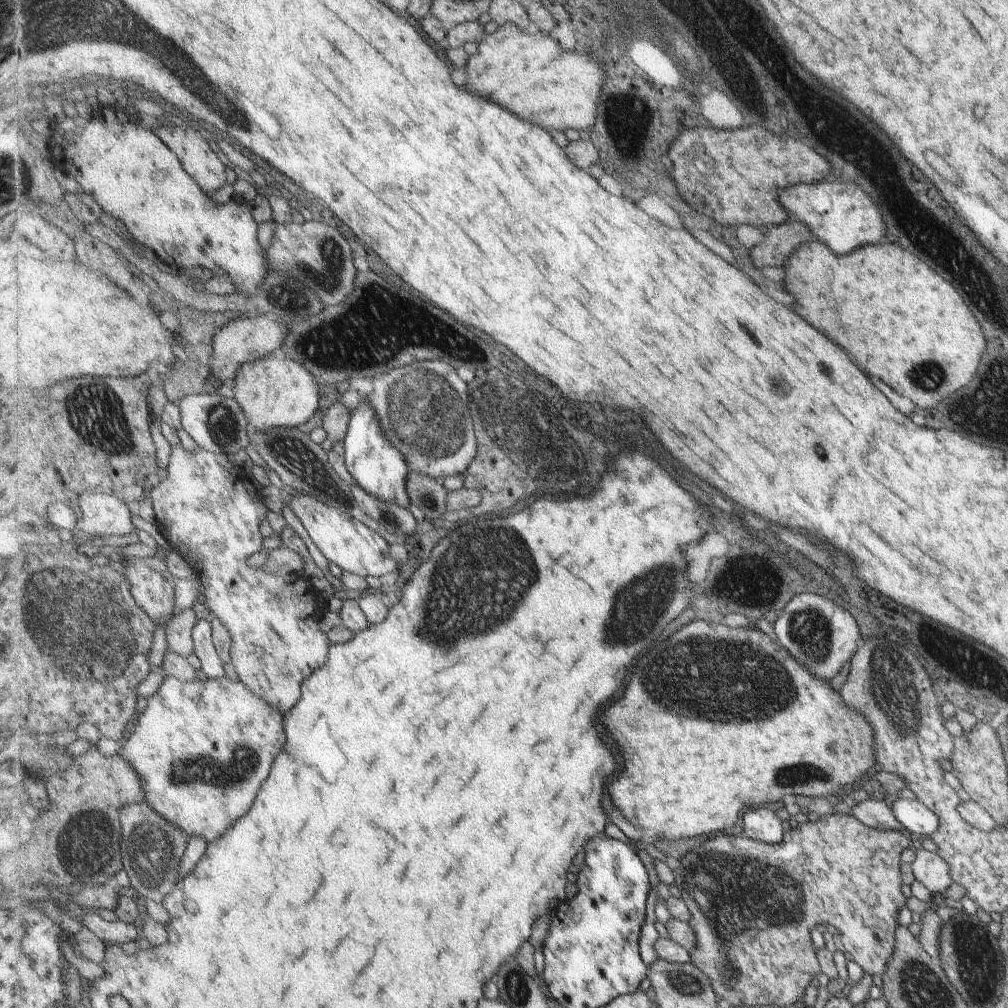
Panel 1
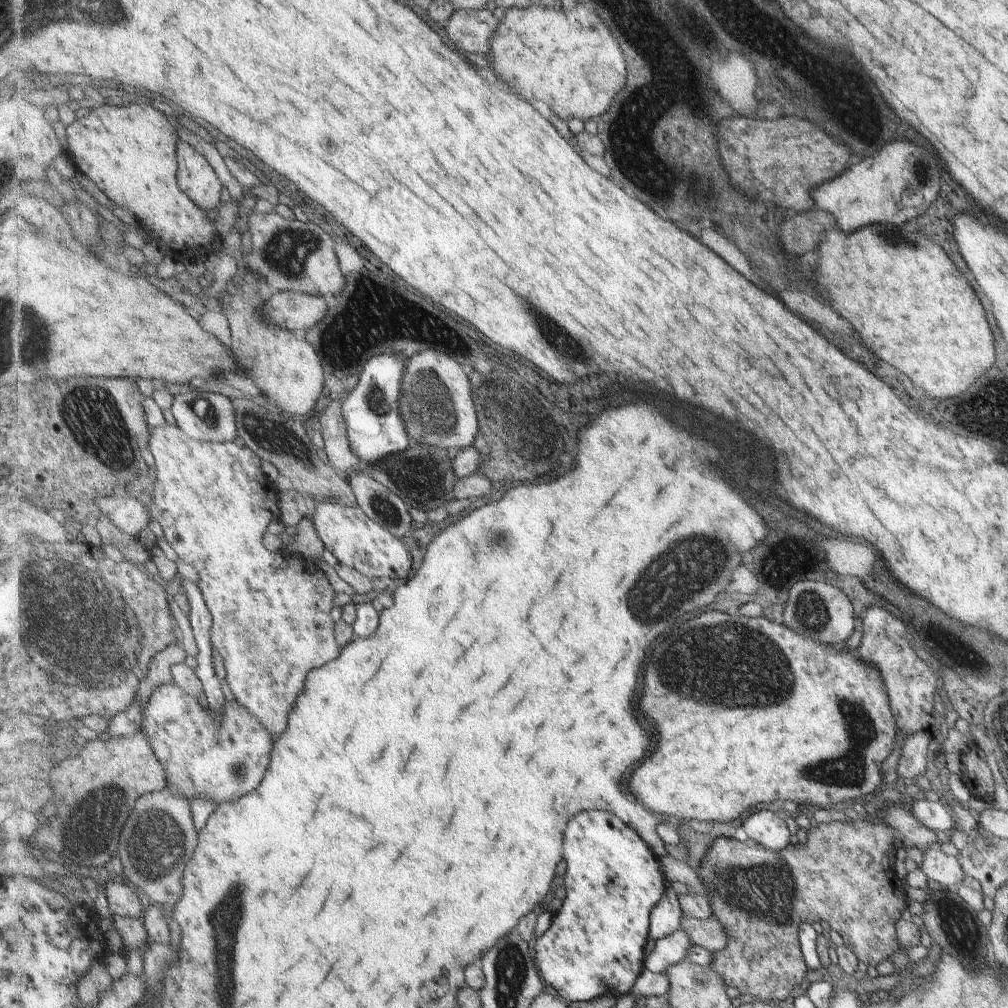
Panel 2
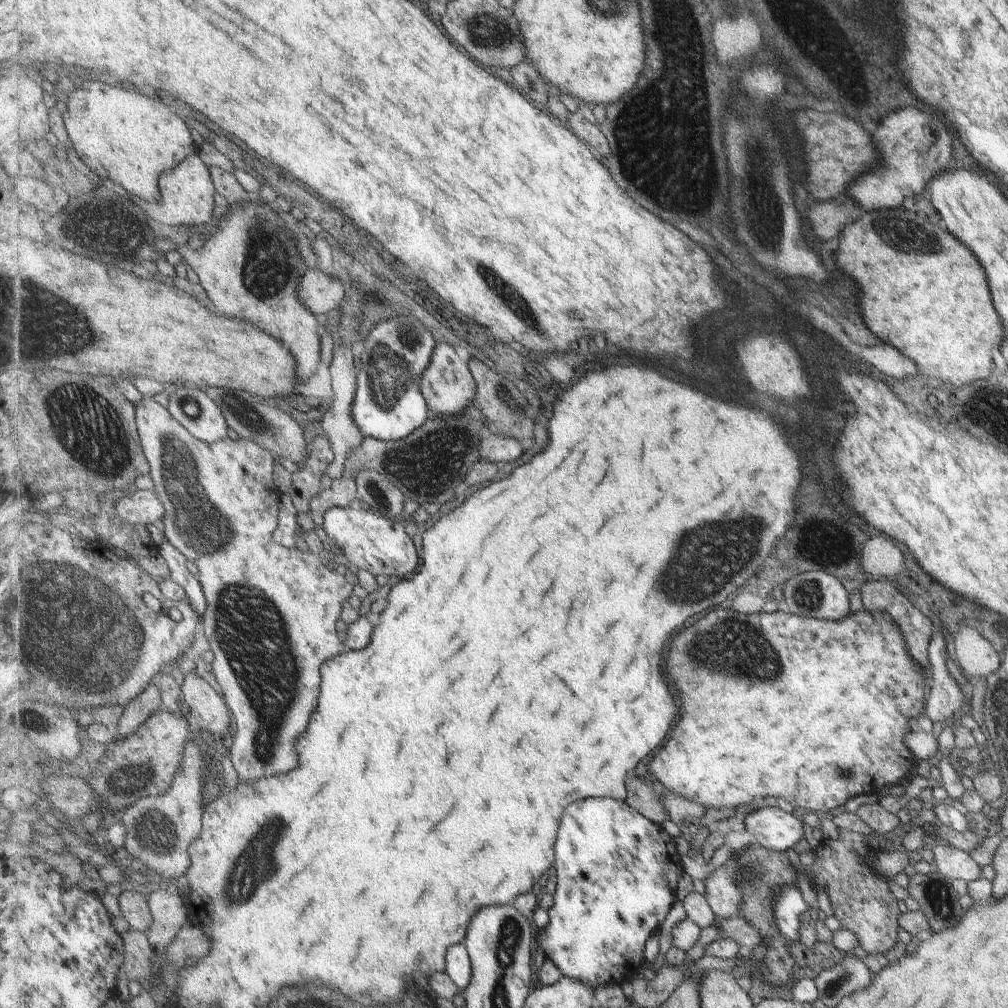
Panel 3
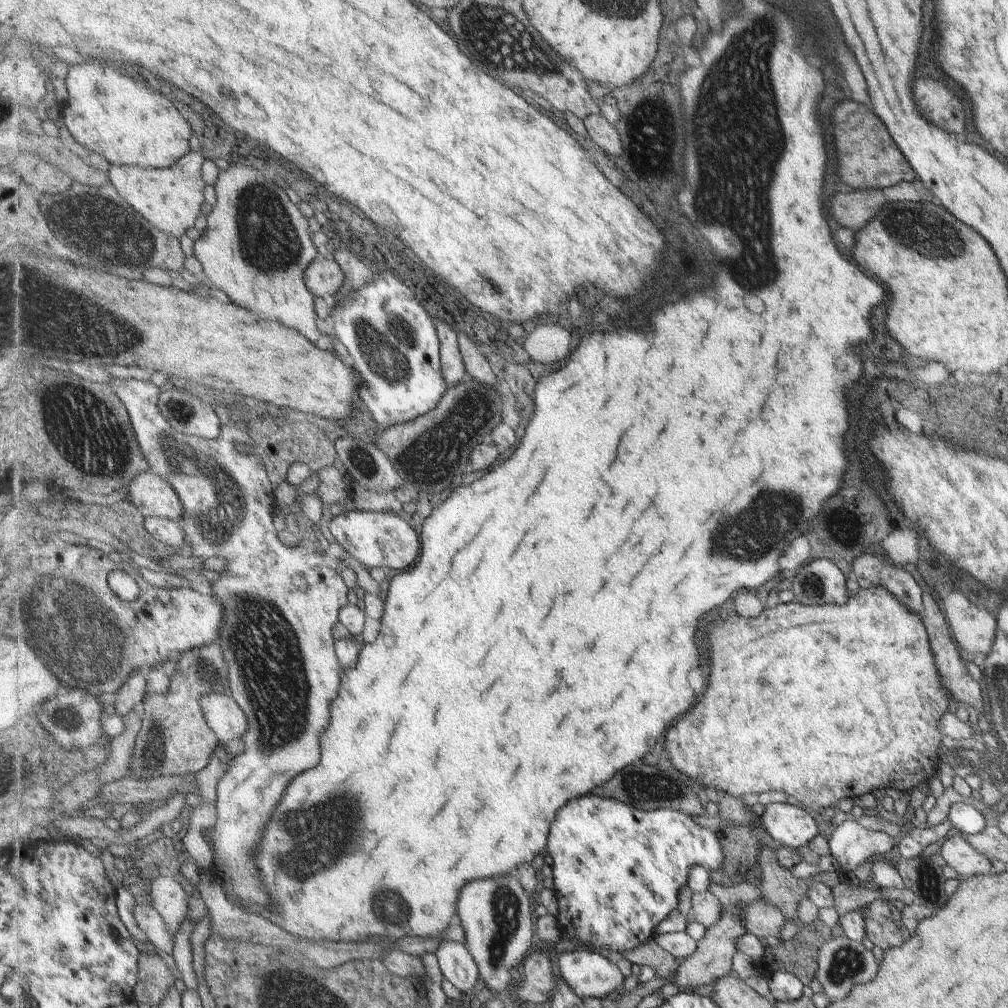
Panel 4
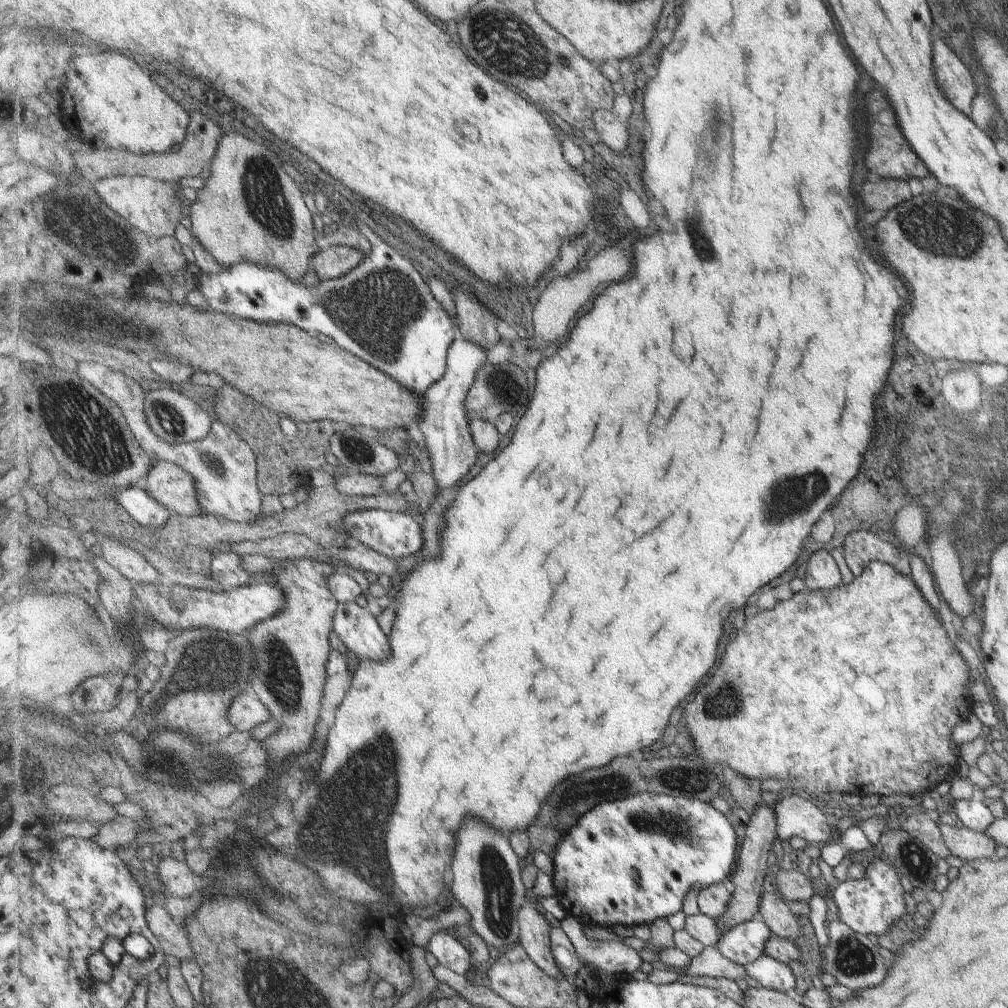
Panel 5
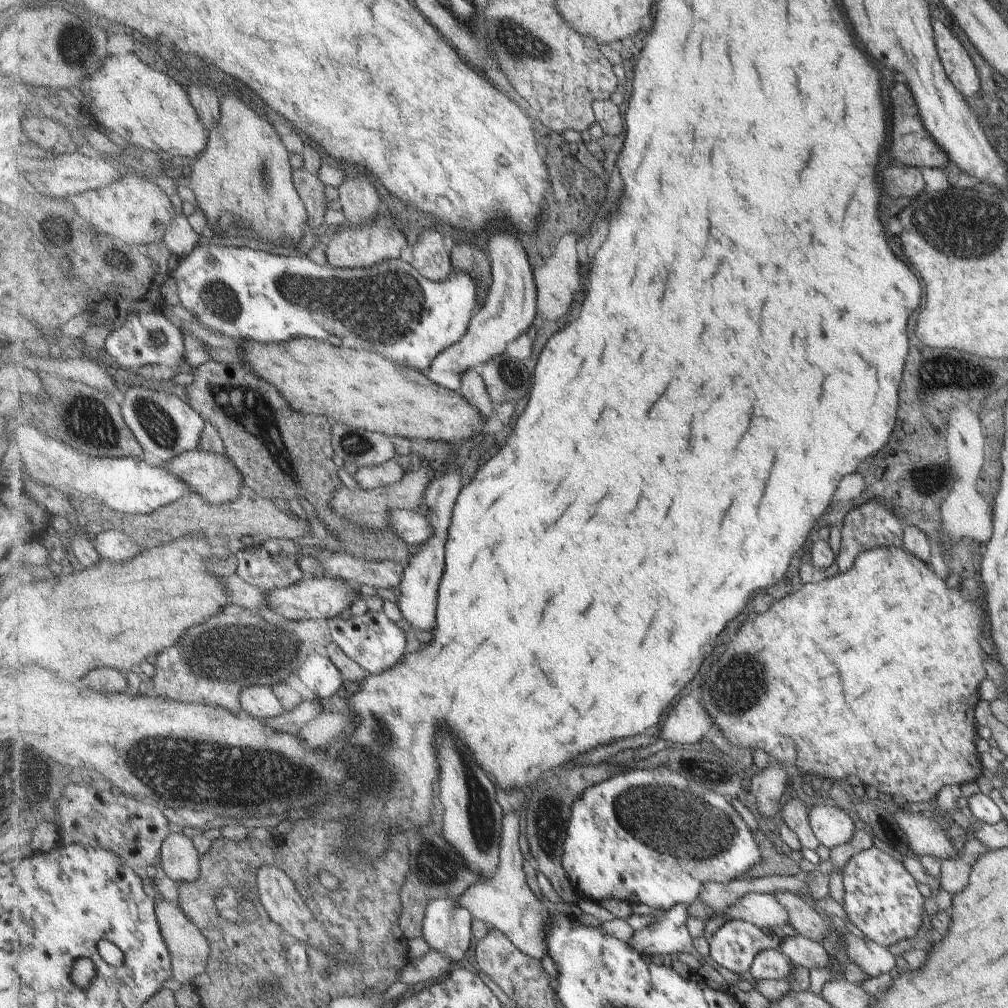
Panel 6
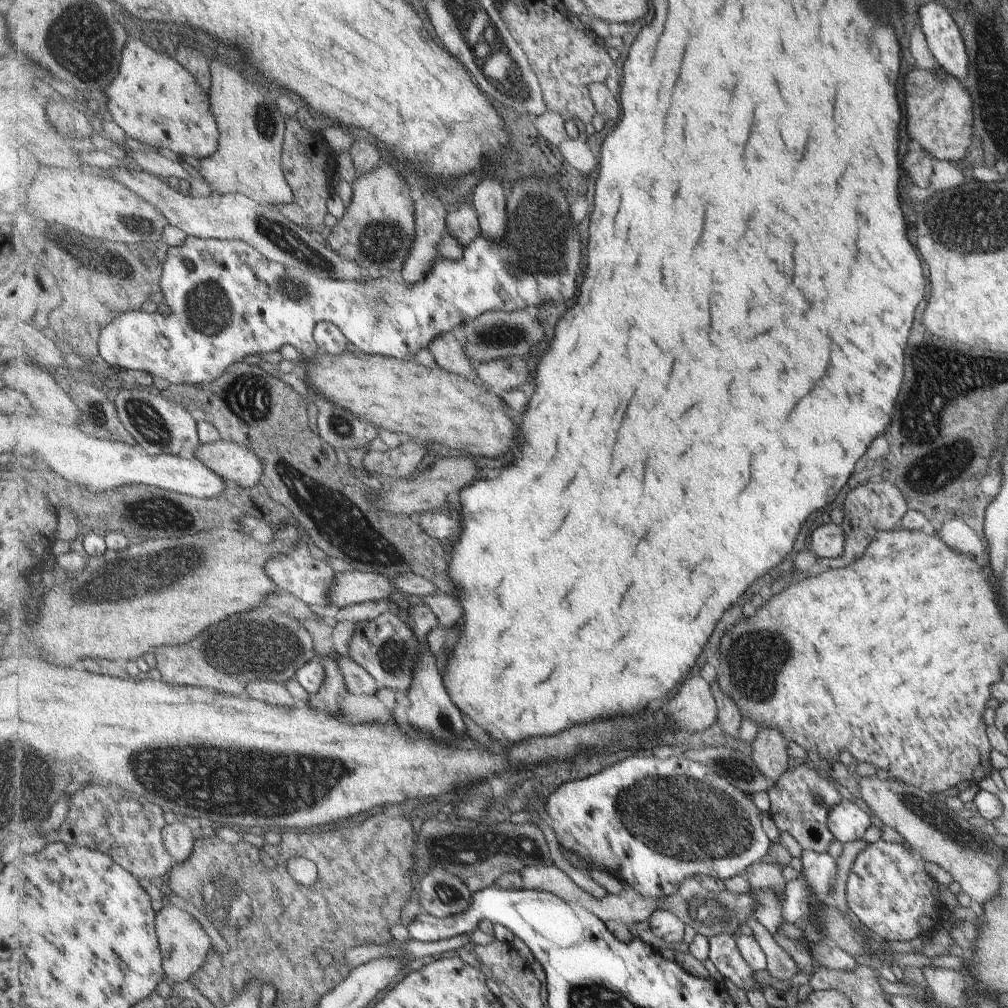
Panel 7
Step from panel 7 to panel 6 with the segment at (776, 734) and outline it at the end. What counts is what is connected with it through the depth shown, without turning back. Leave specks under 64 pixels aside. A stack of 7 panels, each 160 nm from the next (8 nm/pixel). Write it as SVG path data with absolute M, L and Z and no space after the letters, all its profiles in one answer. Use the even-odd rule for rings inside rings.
M774 760L769 761L764 771L759 771L751 780L750 794L756 798L754 808L764 818L775 818L780 814L780 798L784 793L784 787L788 782L785 768Z

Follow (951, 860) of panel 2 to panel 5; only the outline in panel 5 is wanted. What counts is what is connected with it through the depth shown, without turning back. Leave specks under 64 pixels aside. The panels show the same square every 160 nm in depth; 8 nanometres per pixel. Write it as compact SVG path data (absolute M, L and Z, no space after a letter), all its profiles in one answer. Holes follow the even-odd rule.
M941 826L941 835L950 854L962 860L992 859L996 857L995 842L986 834L962 827Z

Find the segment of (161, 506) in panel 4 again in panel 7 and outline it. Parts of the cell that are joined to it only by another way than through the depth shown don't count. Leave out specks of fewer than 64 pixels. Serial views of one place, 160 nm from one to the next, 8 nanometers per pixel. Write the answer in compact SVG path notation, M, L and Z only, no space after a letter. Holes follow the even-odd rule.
M220 441L204 445L195 453L224 480L236 482L242 488L260 485L265 476L263 460L244 445Z

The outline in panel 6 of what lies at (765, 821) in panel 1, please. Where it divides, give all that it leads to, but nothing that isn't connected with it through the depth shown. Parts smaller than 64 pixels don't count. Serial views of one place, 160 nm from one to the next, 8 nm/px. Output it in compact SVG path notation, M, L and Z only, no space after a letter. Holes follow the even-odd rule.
M834 805L812 807L807 817L819 844L829 849L848 842L858 826L848 814Z

